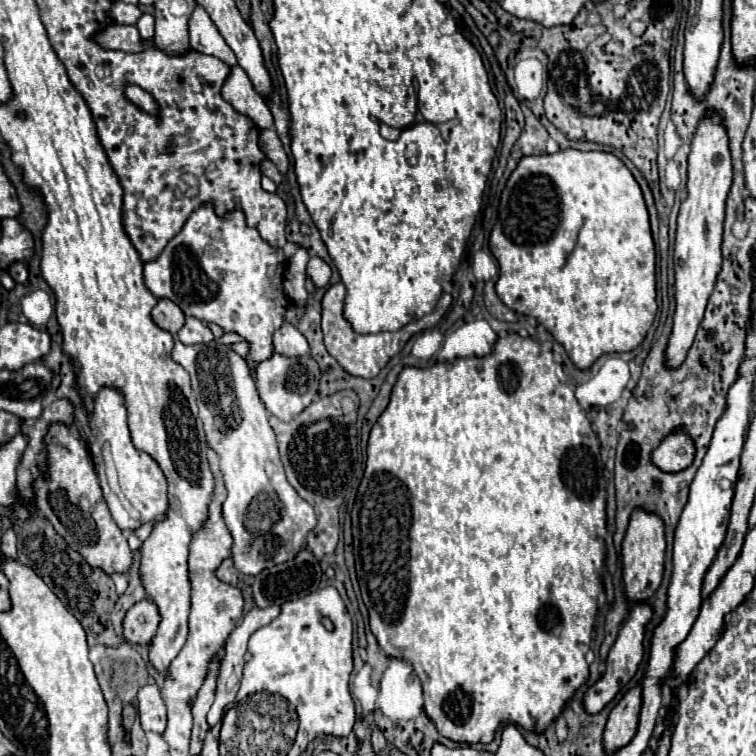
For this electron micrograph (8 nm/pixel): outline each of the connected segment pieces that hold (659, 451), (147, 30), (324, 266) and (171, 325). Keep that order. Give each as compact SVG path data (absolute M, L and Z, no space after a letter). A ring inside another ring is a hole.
M684 431L670 433L652 453L652 461L662 471L686 469L694 459L694 443Z
M144 13L144 15L140 17L140 21L136 23L136 27L140 29L140 35L142 35L144 39L150 39L150 37L154 35L154 15Z
M314 257L314 259L310 259L310 261L308 261L306 275L308 275L308 277L312 277L312 281L314 281L314 285L316 285L316 287L326 287L326 285L328 285L328 281L330 281L332 271L330 271L330 265L328 265L326 261L322 261L322 259Z
M160 299L158 301L158 305L152 309L152 319L160 329L170 331L172 335L176 335L184 325L182 309L170 299Z

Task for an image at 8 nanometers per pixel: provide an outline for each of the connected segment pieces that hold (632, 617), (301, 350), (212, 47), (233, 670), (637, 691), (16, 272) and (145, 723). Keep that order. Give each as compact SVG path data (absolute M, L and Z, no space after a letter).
M640 601L640 603L634 603L630 607L630 613L628 613L628 619L624 621L610 653L608 653L608 659L606 659L606 673L602 675L600 681L596 681L592 687L588 687L586 695L584 695L584 707L588 713L598 713L602 711L602 707L606 703L610 703L614 699L614 695L634 677L634 673L638 671L638 665L640 661L644 659L644 631L646 631L646 625L648 621L652 619L652 605L650 601Z
M284 323L274 333L274 351L288 357L302 357L302 355L308 355L310 349L308 349L306 337L294 325Z
M200 5L194 9L190 17L190 47L200 53L214 55L230 67L236 65L236 55L232 55L232 49L226 45L210 15Z
M271 605L270 607L263 609L254 607L246 614L244 621L242 621L242 623L240 623L232 633L230 633L226 645L224 645L224 655L220 657L220 667L218 667L218 677L216 677L216 697L214 697L214 703L212 703L212 707L210 707L208 715L206 715L206 719L208 719L208 727L214 727L214 725L222 719L222 713L224 713L226 706L235 702L242 679L242 672L245 663L244 655L246 653L248 637L250 637L256 629L260 629L260 627L266 625L266 623L270 623L276 615L279 615L280 607L280 605Z
M636 685L624 693L618 705L610 711L606 731L604 731L604 747L606 753L614 753L616 749L630 743L636 735L642 707L642 687Z
M20 261L12 263L12 265L8 267L8 273L12 275L12 279L14 279L16 283L26 283L26 281L28 281L28 267L26 267L24 263L20 263Z
M156 683L144 685L138 691L138 703L142 729L162 733L166 729L166 705L160 697L160 687Z

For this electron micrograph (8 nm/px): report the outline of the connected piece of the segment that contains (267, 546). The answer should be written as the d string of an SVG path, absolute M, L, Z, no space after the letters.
M176 341L172 357L192 377L208 447L220 459L220 471L228 491L222 503L222 517L234 539L230 557L236 571L258 575L262 569L272 567L272 563L292 559L306 547L306 535L316 527L316 515L312 505L286 481L278 445L268 425L268 413L260 405L246 359L220 341L212 341L210 345L184 345Z

